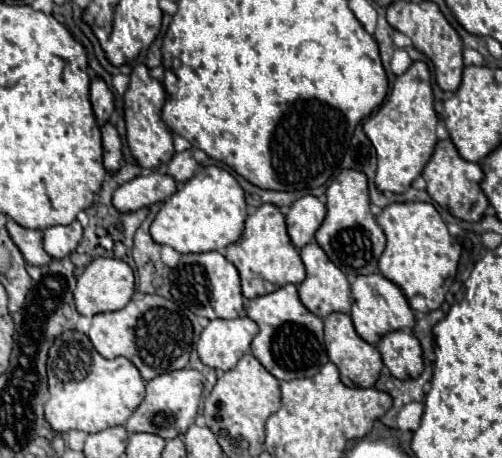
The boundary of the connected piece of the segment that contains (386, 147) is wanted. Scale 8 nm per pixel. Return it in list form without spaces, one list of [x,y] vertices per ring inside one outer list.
[[[414,61],[412,67],[396,77],[390,97],[382,107],[364,121],[364,133],[372,141],[378,155],[376,187],[380,191],[404,193],[410,189],[412,181],[422,173],[424,165],[432,157],[436,137],[438,117],[434,111],[434,95],[430,85],[430,71],[424,61]]]

